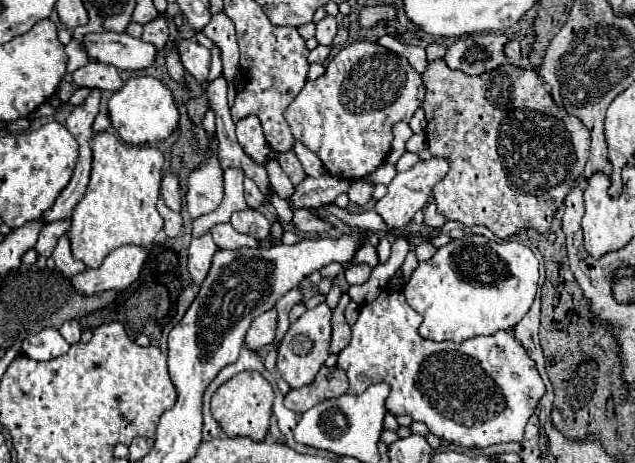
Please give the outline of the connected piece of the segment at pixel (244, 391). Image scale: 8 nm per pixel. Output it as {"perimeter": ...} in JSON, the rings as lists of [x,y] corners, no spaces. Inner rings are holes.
{"perimeter":[[[243,371],[223,383],[211,397],[211,413],[215,421],[223,427],[227,437],[251,437],[253,441],[263,441],[269,431],[269,417],[273,405],[273,387],[257,371]]]}

